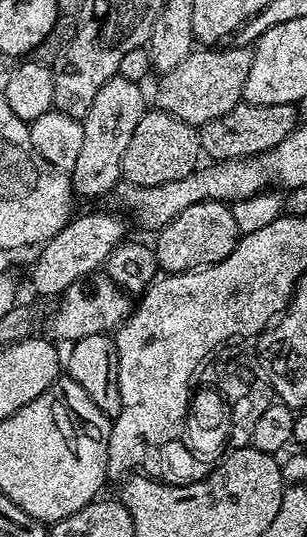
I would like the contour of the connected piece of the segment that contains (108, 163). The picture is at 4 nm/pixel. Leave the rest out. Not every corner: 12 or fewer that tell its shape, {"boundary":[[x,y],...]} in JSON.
{"boundary":[[117,73],[84,114],[70,173],[79,198],[121,182],[122,156],[146,110]]}

